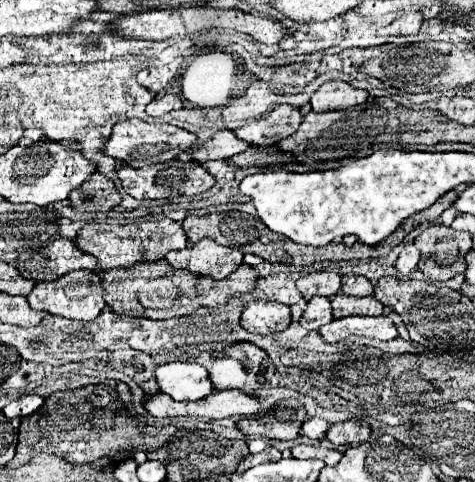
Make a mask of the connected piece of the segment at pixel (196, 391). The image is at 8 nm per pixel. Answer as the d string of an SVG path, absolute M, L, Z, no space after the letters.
M170 362L156 368L156 382L160 392L174 400L202 400L214 390L206 368L188 362Z

